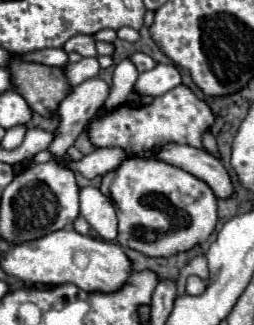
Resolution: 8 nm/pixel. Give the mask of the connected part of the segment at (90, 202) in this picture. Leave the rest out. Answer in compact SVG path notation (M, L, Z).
M84 187L80 191L80 215L96 229L104 241L116 241L118 219L114 203L96 187Z

